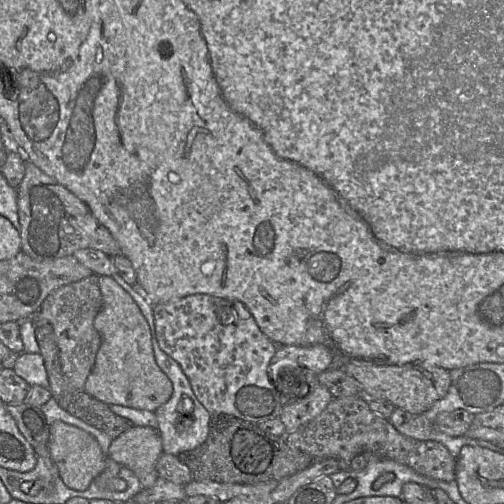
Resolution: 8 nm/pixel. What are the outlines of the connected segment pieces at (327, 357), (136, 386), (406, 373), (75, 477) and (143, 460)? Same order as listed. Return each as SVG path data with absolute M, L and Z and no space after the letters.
M322 344L306 347L296 345L278 346L271 363L276 363L282 359L292 360L299 367L307 368L316 375L334 366L331 351Z
M100 275L98 279L102 307L93 324L101 336L101 345L96 355L94 367L85 382L84 391L107 405L121 405L139 410L155 411L170 399L173 386L156 363L149 324L131 295L112 276Z
M370 361L350 362L344 372L360 386L367 399L386 400L395 408L406 411L411 417L418 416L438 400L444 398L451 385L449 371L426 363L413 362L405 365L383 365Z
M62 421L49 427L48 449L63 483L72 490L84 491L106 467L106 456L97 440L89 433Z
M133 425L112 440L108 457L132 471L142 489L148 489L158 479L156 464L162 453L162 440L156 429Z

